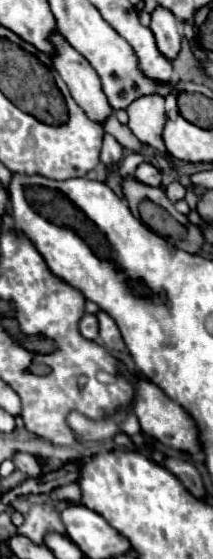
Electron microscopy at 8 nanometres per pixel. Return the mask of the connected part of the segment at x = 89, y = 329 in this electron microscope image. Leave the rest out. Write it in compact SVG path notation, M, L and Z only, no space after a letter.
M86 314L80 320L80 332L84 338L88 340L96 340L98 338L98 318L94 314Z

